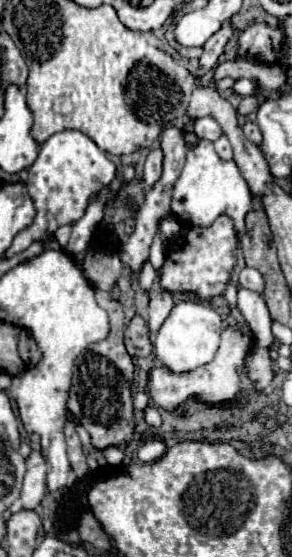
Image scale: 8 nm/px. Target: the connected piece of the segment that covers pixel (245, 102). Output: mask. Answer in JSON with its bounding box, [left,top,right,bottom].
[238,96,258,116]

